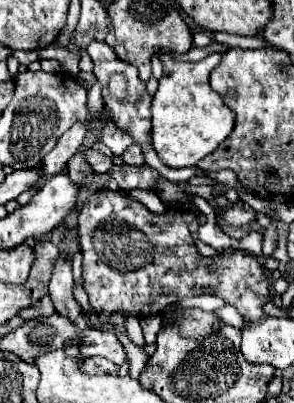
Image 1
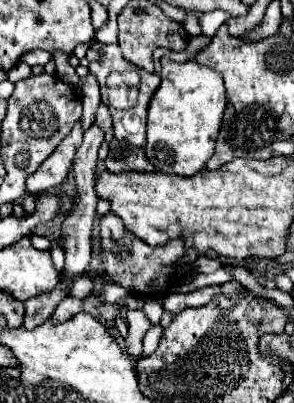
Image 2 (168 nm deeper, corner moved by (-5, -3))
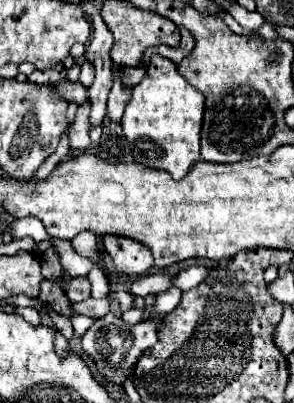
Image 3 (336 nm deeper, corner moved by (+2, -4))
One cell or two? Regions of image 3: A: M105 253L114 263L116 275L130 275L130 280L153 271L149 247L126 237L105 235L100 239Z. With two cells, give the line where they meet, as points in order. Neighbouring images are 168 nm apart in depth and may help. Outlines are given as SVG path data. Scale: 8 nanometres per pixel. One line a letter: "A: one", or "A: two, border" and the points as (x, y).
A: one

